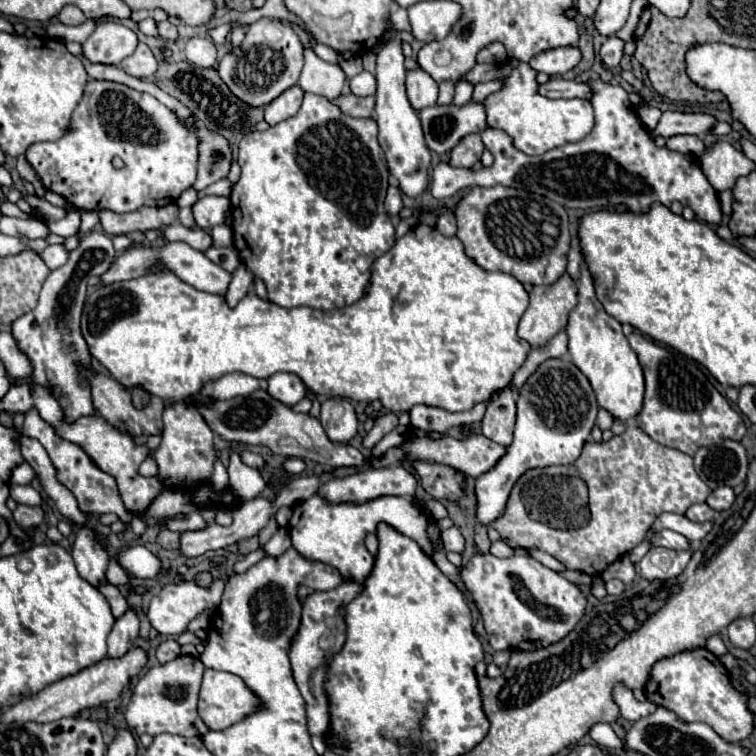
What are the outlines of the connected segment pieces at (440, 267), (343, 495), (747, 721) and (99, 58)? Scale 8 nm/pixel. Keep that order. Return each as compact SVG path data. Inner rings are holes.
M421 223L421 225L413 227L407 235L399 237L395 241L395 245L391 247L391 251L387 251L385 255L375 259L375 263L371 265L371 287L369 287L369 291L357 303L353 303L349 307L341 307L341 309L333 309L333 311L319 311L319 309L311 309L311 307L285 309L285 307L279 307L279 305L271 303L269 299L261 299L253 291L249 291L235 305L235 309L231 309L223 295L213 295L213 293L193 289L191 285L185 285L185 281L181 281L175 273L159 271L159 273L149 273L145 277L139 277L139 279L119 281L119 283L111 283L105 287L95 287L95 291L85 301L85 309L83 309L83 317L81 317L81 329L83 329L83 337L89 345L91 355L101 365L105 365L109 369L109 373L115 381L119 381L123 387L143 385L151 395L161 397L165 405L185 401L189 395L195 395L197 391L201 391L203 385L217 381L219 377L223 377L227 373L241 371L241 373L247 373L247 375L257 377L257 379L267 379L267 377L283 371L283 373L293 373L293 375L301 377L303 385L315 395L347 397L353 401L367 401L367 403L379 399L383 403L383 407L389 411L409 411L413 405L419 405L419 403L431 405L431 407L441 407L445 411L467 411L475 403L487 401L495 391L501 391L511 381L513 373L523 365L527 353L531 351L529 345L525 345L525 341L521 341L517 337L517 321L521 319L525 305L529 305L529 295L515 277L511 277L507 273L499 273L499 271L485 271L471 257L465 255L463 245L457 237L445 237L435 227ZM123 295L129 295L137 307L125 315L115 315L113 301L117 303L117 301L125 299Z
M381 467L367 469L355 475L333 479L321 485L319 493L327 501L369 501L383 495L403 495L413 497L417 487L417 477L405 467Z
M705 647L681 651L657 661L651 667L649 681L645 685L645 697L655 705L673 711L683 721L707 723L717 735L731 743L747 739L753 731L753 715L745 705L745 697L741 697L741 693L729 685L727 669Z
M107 19L99 23L93 35L83 43L83 53L93 63L117 65L137 47L137 35L121 21Z

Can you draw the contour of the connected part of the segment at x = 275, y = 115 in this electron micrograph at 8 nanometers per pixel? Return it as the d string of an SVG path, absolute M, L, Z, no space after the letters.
M293 85L287 91L283 91L277 99L273 99L265 107L265 121L269 125L277 125L277 123L285 121L285 117L293 117L293 113L297 113L297 109L301 107L303 95L305 93L299 85Z

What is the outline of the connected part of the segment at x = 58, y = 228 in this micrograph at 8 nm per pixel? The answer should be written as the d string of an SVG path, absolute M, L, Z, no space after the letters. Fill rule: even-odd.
M69 211L67 217L65 219L59 219L59 221L45 221L45 225L47 225L47 229L51 233L63 235L63 237L75 235L77 229L79 229L79 223L81 223L81 219L79 219L79 213L77 211Z

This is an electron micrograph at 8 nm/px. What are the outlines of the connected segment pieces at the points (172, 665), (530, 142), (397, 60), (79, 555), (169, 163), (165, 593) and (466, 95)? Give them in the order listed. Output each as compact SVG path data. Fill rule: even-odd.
M179 655L177 659L165 663L165 665L155 665L151 667L145 677L137 683L129 707L125 711L127 717L127 727L135 733L173 733L173 735L183 735L183 737L201 737L209 729L197 715L197 695L201 687L201 677L203 677L205 667L197 657L189 655Z
M519 63L513 73L503 79L505 87L499 93L491 93L485 99L487 125L505 129L517 145L527 155L541 155L549 149L563 147L567 143L581 141L595 125L593 107L585 99L547 99L537 93L539 83L535 81L537 71L529 69L527 63Z
M397 39L383 41L381 53L377 55L377 125L379 125L379 145L387 157L389 173L397 177L399 189L407 197L419 197L427 185L429 185L429 163L431 163L431 151L425 145L423 133L421 133L421 121L415 109L411 107L407 95L405 95L405 67L403 67L403 53Z
M87 527L79 529L71 555L79 575L93 587L99 587L105 581L109 555L93 537L95 537L93 529L87 529Z
M89 79L85 95L73 113L71 131L57 141L31 145L25 155L39 173L45 189L63 195L67 203L75 205L77 209L109 209L115 213L129 213L143 205L169 205L195 183L197 135L193 131L195 129L187 127L171 109L167 109L149 93L139 93L113 81ZM115 157L123 161L121 169L113 167Z
M215 579L215 583L209 587L209 589L201 589L197 585L193 585L191 581L185 581L185 583L169 583L165 585L153 599L151 599L151 605L147 609L147 619L151 623L153 629L157 629L161 635L181 635L189 621L195 619L199 613L207 611L207 609L217 609L221 603L223 595L223 589L225 589L225 581L223 579Z
M463 81L463 83L457 85L453 103L455 103L455 105L465 105L465 103L471 99L471 95L473 95L473 85L469 85L467 81Z

